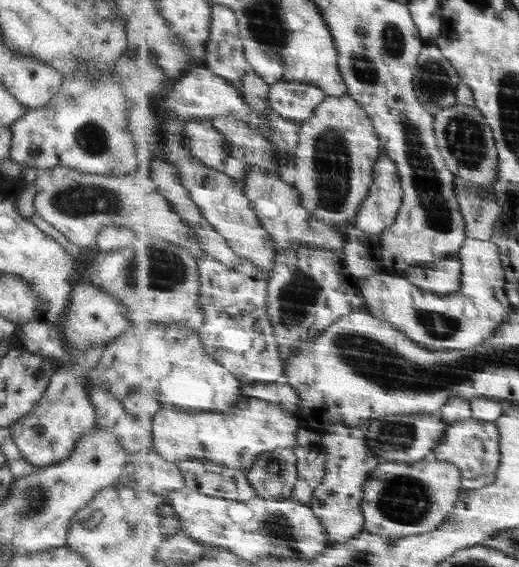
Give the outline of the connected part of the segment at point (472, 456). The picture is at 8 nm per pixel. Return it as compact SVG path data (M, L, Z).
M475 417L471 420L448 423L446 439L434 449L433 459L454 462L464 472L464 487L471 490L484 489L496 483L502 465L502 434L497 422L482 421Z

